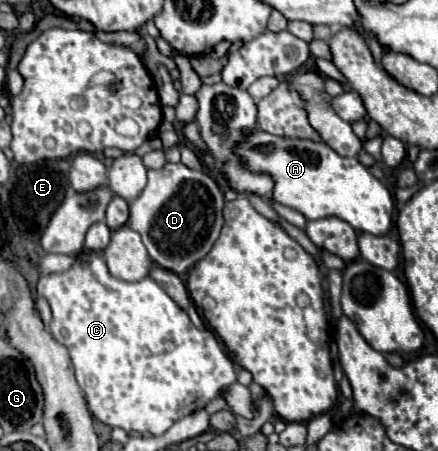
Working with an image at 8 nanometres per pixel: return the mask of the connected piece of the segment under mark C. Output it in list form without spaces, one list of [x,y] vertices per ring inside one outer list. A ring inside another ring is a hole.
[[[79,253],[69,271],[41,277],[37,293],[43,295],[53,311],[49,329],[53,337],[69,349],[75,377],[85,393],[89,411],[109,427],[121,427],[127,433],[165,433],[175,421],[205,407],[211,399],[223,395],[223,389],[235,383],[235,367],[225,347],[209,329],[197,329],[189,315],[151,279],[127,283],[113,277],[97,253]]]

